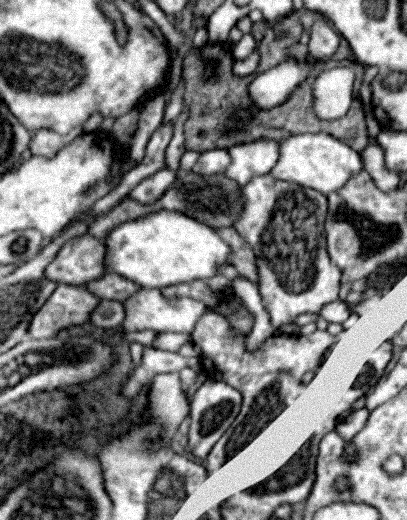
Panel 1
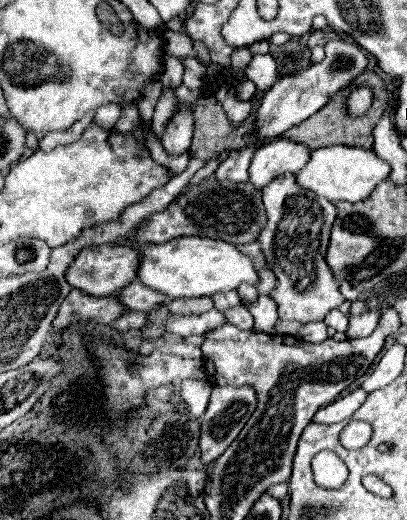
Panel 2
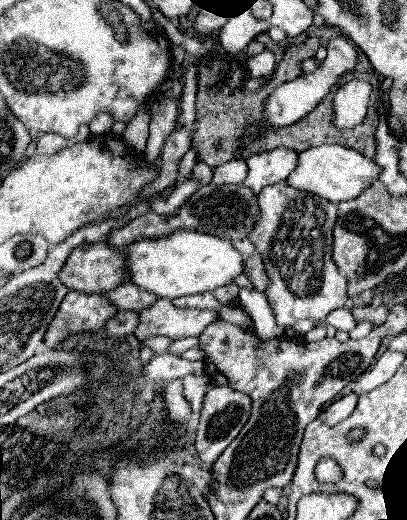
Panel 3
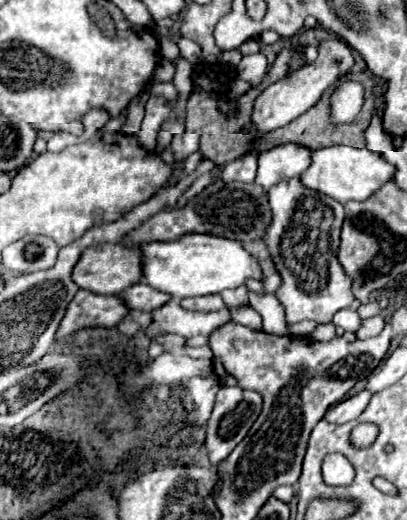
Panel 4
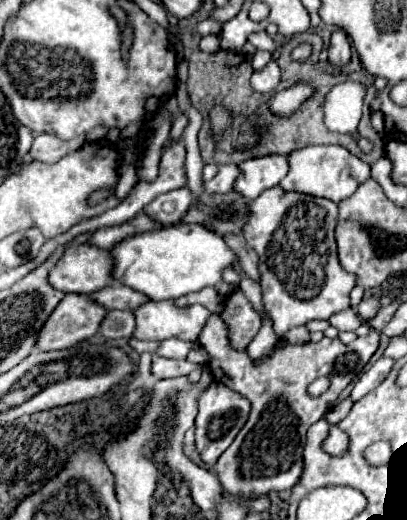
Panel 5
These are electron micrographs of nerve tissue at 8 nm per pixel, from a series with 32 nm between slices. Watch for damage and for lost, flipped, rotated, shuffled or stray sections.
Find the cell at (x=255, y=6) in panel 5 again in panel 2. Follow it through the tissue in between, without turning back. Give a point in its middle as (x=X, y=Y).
(x=268, y=6)

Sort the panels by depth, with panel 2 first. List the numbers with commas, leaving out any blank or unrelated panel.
2, 4, 3, 1, 5

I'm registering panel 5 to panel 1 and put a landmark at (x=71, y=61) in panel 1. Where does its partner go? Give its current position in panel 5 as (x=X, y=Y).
(x=77, y=66)

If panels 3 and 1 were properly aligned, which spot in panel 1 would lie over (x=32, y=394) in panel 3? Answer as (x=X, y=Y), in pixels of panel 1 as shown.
(x=17, y=381)

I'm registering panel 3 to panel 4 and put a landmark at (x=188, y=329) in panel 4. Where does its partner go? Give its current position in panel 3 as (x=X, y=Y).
(x=180, y=329)

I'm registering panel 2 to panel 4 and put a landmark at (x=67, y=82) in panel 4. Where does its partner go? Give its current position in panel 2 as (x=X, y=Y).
(x=75, y=82)

